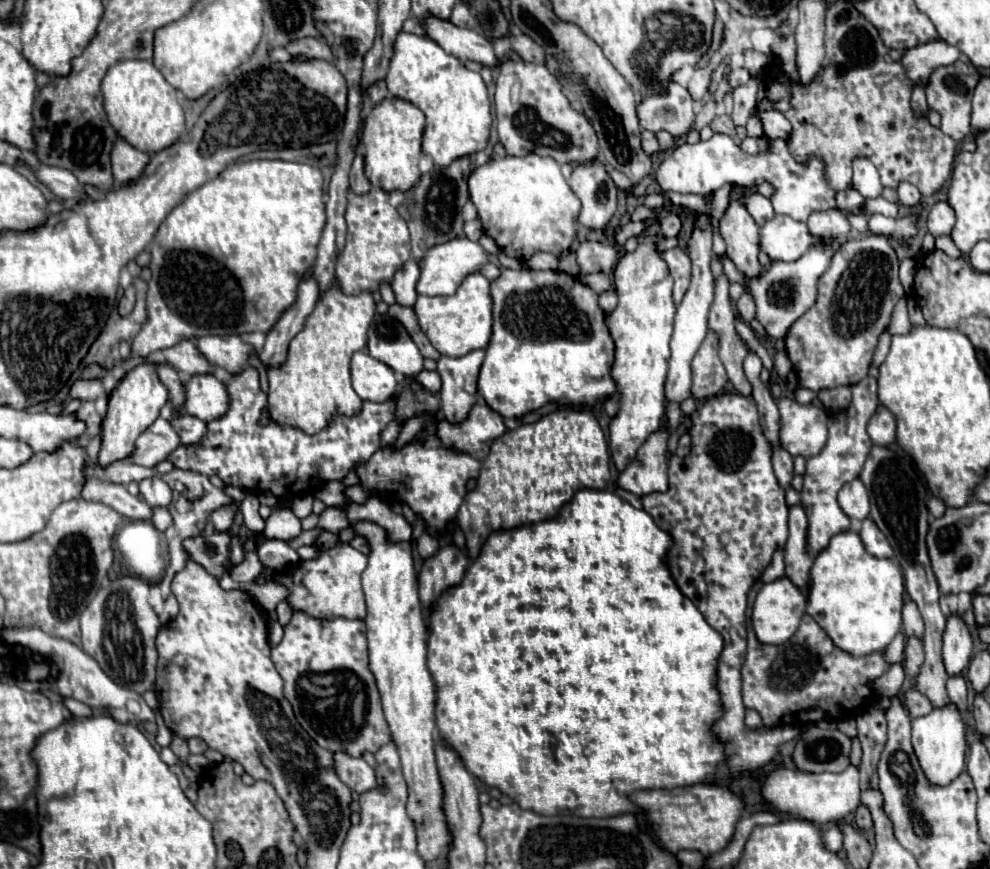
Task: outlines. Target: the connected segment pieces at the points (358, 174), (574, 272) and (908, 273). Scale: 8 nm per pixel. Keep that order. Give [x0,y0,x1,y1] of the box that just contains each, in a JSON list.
[[350,156,370,194],[558,250,580,276],[900,258,916,294]]

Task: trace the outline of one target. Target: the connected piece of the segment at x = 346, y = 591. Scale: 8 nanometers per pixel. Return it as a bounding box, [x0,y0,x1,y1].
[274,542,368,620]

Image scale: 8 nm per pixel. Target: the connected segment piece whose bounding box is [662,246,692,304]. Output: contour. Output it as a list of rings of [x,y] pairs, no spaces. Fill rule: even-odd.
[[[676,246],[672,250],[666,250],[662,254],[662,260],[668,264],[668,270],[674,278],[674,304],[680,304],[680,300],[684,298],[684,292],[688,290],[690,280],[692,280],[690,258],[682,248]]]

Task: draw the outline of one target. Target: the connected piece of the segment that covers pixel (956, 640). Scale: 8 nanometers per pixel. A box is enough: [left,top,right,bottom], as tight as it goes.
[942,616,972,676]

